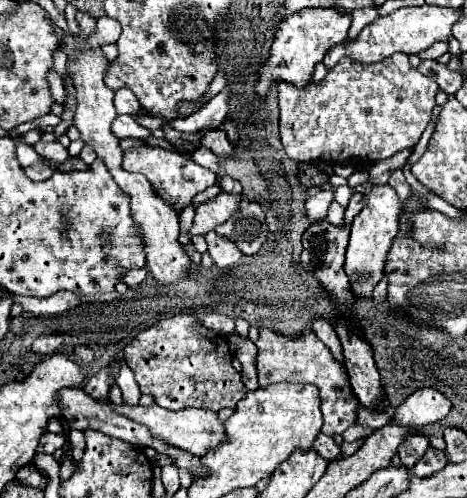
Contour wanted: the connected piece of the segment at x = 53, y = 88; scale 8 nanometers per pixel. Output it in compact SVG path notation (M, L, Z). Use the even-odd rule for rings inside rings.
M51 69L47 73L47 80L50 85L50 91L57 103L63 104L65 100L65 90L61 77L56 73L54 69Z

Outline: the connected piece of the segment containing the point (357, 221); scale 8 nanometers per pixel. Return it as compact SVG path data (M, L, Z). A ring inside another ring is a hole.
M386 184L386 186L376 186L370 194L364 198L364 208L360 214L354 218L350 226L350 240L346 248L346 264L344 270L350 276L352 290L358 298L370 300L372 290L384 276L384 262L386 262L386 252L392 246L392 238L398 232L398 218L400 218L402 206L396 196L396 192Z

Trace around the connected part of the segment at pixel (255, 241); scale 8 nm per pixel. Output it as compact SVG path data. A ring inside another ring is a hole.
M248 202L240 206L238 212L234 212L224 224L218 224L214 232L230 238L242 254L256 254L268 234L264 210L258 202Z

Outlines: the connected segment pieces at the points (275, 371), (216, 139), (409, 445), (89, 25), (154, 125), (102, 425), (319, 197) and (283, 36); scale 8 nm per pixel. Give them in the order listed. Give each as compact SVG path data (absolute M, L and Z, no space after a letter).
M260 328L260 336L256 340L258 356L256 356L256 370L258 370L258 384L266 388L276 382L304 382L314 384L320 390L322 400L322 432L326 436L342 434L354 426L358 420L358 408L362 404L354 398L354 392L348 382L348 372L342 362L338 362L330 348L314 334L314 330L304 330L298 338L286 338L272 328Z
M214 128L214 130L208 130L208 134L202 134L200 146L210 148L210 150L212 150L214 154L218 154L218 156L232 154L232 146L228 146L226 132L224 132L222 128Z
M412 434L406 438L406 442L400 444L398 448L398 456L402 460L402 466L406 466L408 470L426 454L426 450L430 448L430 440L422 434Z
M78 12L76 18L78 18L78 24L82 26L80 36L88 36L90 32L94 32L94 28L96 28L96 18L92 18L92 16L84 14L84 12Z
M136 116L136 120L138 120L138 124L140 126L144 126L144 128L148 128L148 130L158 130L158 128L162 128L164 126L164 120L162 118L156 118L156 116Z
M82 388L62 390L62 394L58 394L58 406L62 406L62 416L66 418L66 424L68 424L70 428L76 428L76 430L88 430L88 428L92 428L92 430L104 432L106 436L120 438L120 440L126 440L126 442L136 444L136 446L152 446L152 448L156 448L160 454L172 456L172 458L176 460L176 464L178 464L180 468L184 468L184 470L188 470L192 476L202 476L202 474L206 474L206 470L200 466L200 462L198 462L196 456L192 456L192 454L188 454L188 452L182 452L182 450L174 448L174 446L168 446L168 444L164 444L164 442L158 440L158 438L152 438L150 432L146 430L146 426L140 426L138 422L128 420L128 418L116 414L112 408L108 408L108 406L104 406L104 404L100 404L100 402L94 402L94 398L90 398L86 392L82 392Z
M324 190L320 194L316 194L314 198L308 198L306 200L306 214L308 214L308 220L316 222L320 218L326 216L326 210L330 206L330 202L334 200L334 194L330 190Z
M304 8L292 16L288 16L274 38L270 58L260 70L260 84L256 86L256 92L264 96L272 82L292 82L298 88L304 88L314 72L314 64L324 58L330 46L344 42L348 38L348 30L352 24L352 12L350 10L334 10L334 8Z

